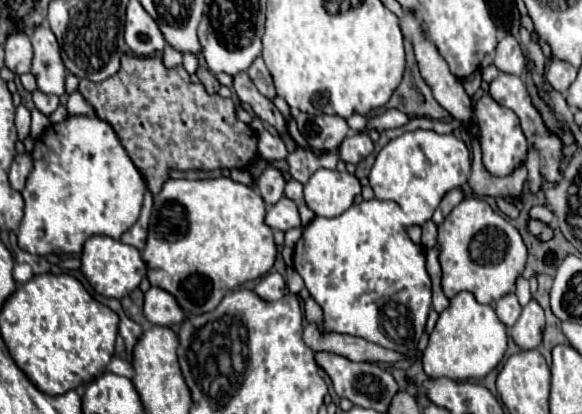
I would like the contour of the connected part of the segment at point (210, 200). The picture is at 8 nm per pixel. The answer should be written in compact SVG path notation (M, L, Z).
M230 177L200 181L168 179L162 191L154 197L148 241L142 253L148 267L148 281L154 287L172 293L188 315L212 311L228 291L246 281L258 279L272 269L276 259L276 245L272 239L272 229L264 223L264 207L266 203L258 191L236 183Z

